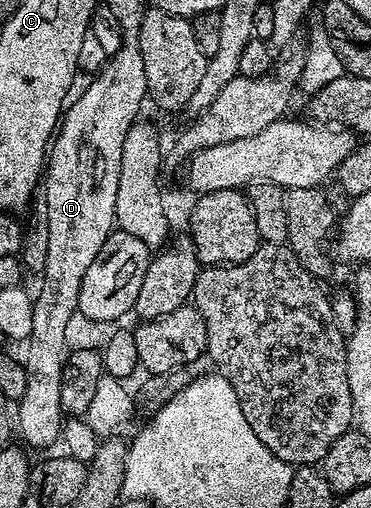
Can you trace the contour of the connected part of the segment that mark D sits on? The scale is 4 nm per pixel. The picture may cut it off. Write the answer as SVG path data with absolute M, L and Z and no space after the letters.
M126 31L122 34L120 51L109 54L106 64L93 74L90 86L84 97L73 103L63 112L56 136L48 149L48 164L44 169L44 200L48 211L47 257L40 268L42 274L42 294L34 297L32 311L32 335L25 342L26 378L28 388L16 402L16 429L34 449L49 450L50 444L62 436L64 414L60 403L62 371L67 368L67 354L62 353L62 333L70 312L78 312L80 283L88 275L88 267L96 263L100 247L110 237L115 228L117 183L120 179L121 151L125 136L134 122L139 120L138 112L142 109L142 100L147 100L144 59L140 56L140 43L137 32Z

